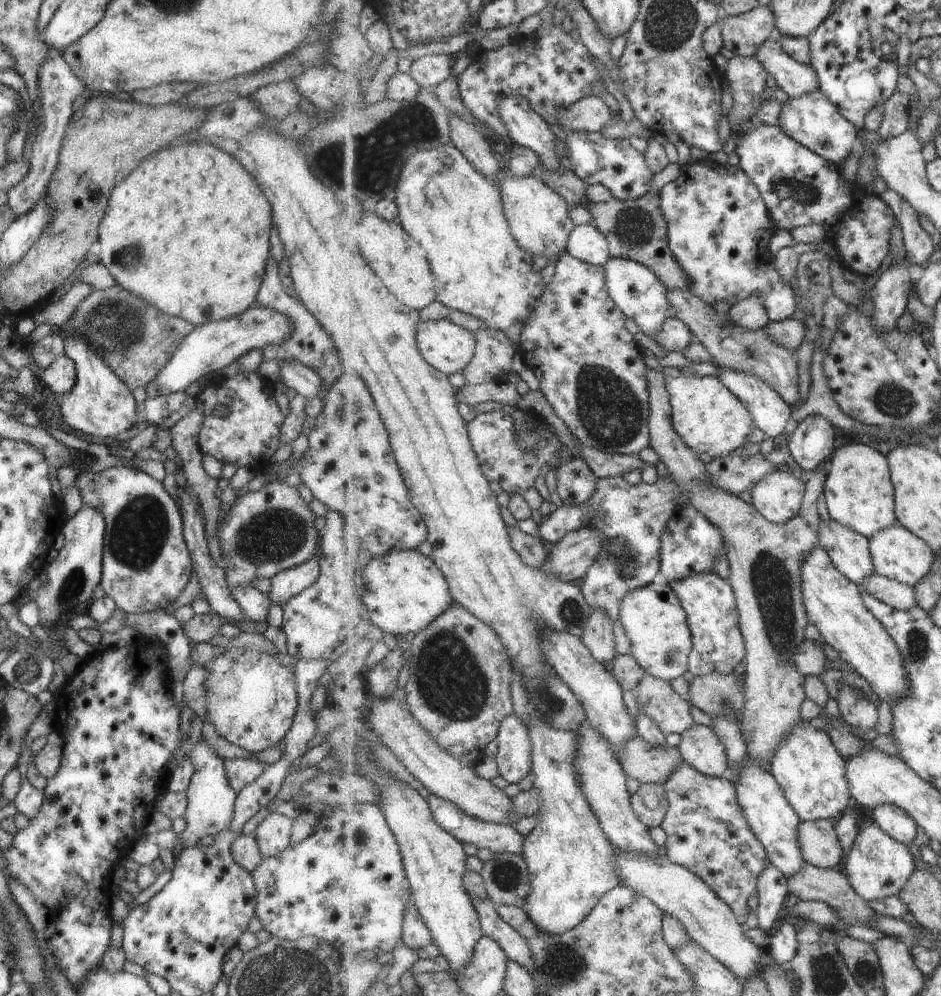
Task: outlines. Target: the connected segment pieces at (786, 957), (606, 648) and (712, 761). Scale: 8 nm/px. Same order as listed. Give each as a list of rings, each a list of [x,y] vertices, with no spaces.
[[[792,920],[780,921],[777,928],[771,932],[771,942],[768,952],[779,964],[792,962],[798,953],[798,930]]]
[[[593,609],[581,639],[600,663],[612,662],[618,655],[614,624],[606,611]]]
[[[693,723],[681,738],[677,747],[683,760],[695,770],[711,777],[728,775],[730,766],[725,745],[711,727]]]

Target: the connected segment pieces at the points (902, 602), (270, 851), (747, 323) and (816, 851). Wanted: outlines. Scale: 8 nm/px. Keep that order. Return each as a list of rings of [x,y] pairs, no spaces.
[[[877,572],[864,578],[860,588],[895,609],[906,611],[917,605],[912,586],[900,583],[898,580],[890,579]]]
[[[269,813],[252,831],[258,851],[263,857],[278,855],[290,842],[293,819],[281,813]]]
[[[758,291],[749,292],[745,299],[731,306],[726,317],[737,326],[752,331],[765,329],[771,321]]]
[[[829,819],[802,821],[798,839],[807,863],[832,869],[843,860],[847,853],[839,842],[836,827]]]

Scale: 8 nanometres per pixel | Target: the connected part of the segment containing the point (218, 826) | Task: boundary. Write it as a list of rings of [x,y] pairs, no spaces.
[[[201,739],[189,752],[187,757],[194,766],[188,787],[184,790],[187,797],[187,804],[184,812],[186,825],[181,833],[176,834],[177,845],[171,849],[173,855],[185,847],[193,847],[202,836],[217,834],[223,830],[231,820],[234,811],[234,800],[236,792],[228,785],[224,769],[224,760],[215,753],[215,748],[207,746]]]

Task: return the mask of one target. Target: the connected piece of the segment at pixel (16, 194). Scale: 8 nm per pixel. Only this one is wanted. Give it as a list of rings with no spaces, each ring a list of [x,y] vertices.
[[[49,47],[37,71],[36,83],[42,114],[28,154],[30,170],[21,182],[12,186],[1,197],[1,200],[17,217],[31,210],[31,207],[36,205],[39,197],[44,194],[52,172],[56,169],[61,139],[72,114],[71,103],[75,100],[75,96],[85,88],[84,84],[73,76],[70,66],[62,59],[61,53],[62,51],[59,49]]]

